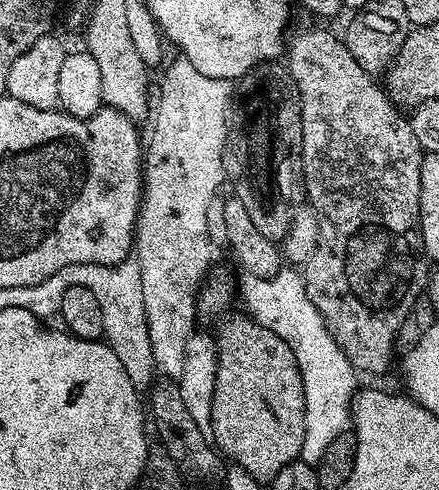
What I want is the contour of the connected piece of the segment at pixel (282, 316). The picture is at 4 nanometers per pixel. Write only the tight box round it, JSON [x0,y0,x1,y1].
[238,268,358,460]

